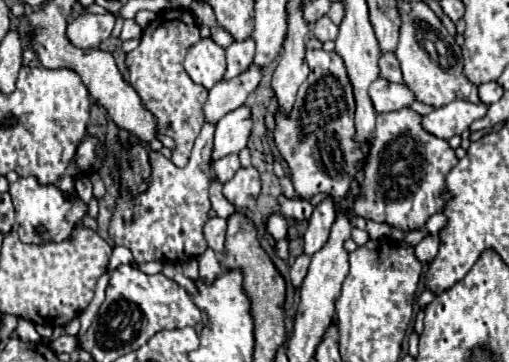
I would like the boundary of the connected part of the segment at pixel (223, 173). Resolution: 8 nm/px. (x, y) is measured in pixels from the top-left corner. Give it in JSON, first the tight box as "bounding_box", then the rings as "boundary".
{"bounding_box":[214,154,240,184],"boundary":[[[228,154],[224,158],[218,158],[214,162],[214,172],[216,172],[216,178],[222,180],[222,184],[226,180],[230,180],[230,176],[234,176],[234,172],[240,168],[240,158],[238,154]]]}

